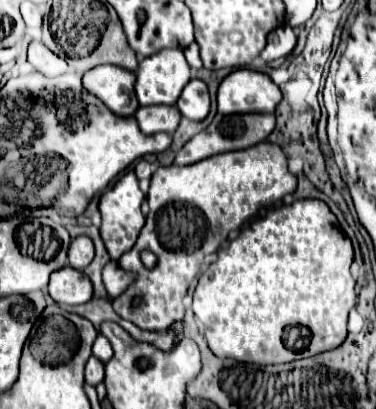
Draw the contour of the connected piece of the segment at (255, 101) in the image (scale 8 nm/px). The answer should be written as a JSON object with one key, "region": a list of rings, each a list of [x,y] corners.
{"region":[[[235,70],[217,90],[217,106],[221,114],[275,112],[281,102],[281,90],[263,72]]]}

